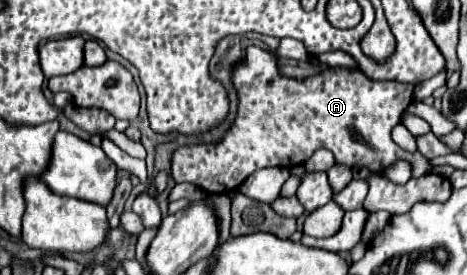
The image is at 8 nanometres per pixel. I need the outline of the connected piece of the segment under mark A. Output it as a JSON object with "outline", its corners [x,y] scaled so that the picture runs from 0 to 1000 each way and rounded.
{"outline":[[[619,135],[597,149],[589,189],[529,171],[525,222],[499,258],[499,302],[512,338],[507,433],[473,520],[388,535],[370,556],[366,636],[379,665],[400,658],[443,702],[482,702],[507,687],[550,615],[623,615],[653,593],[679,542],[704,542],[722,600],[777,600],[790,622],[820,629],[842,585],[872,578],[884,600],[884,644],[919,629],[923,600],[901,556],[872,556],[837,505],[837,469],[880,375],[880,302],[803,295],[752,251],[696,251],[653,295],[636,295],[602,273],[597,207],[662,222],[649,156]]]}

